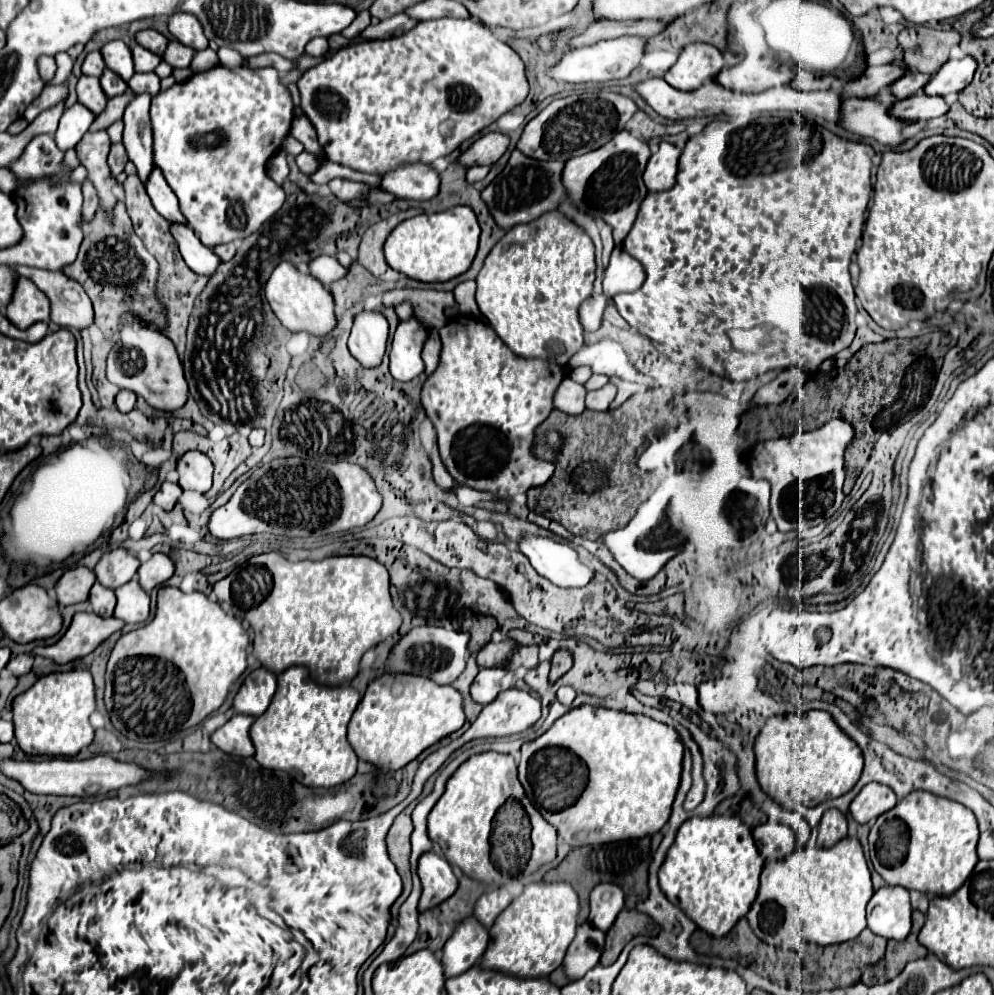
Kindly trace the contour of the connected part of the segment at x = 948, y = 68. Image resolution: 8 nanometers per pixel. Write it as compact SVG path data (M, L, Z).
M963 57L963 59L949 59L935 75L933 79L925 85L927 95L939 95L939 97L951 97L963 91L977 69L977 61L973 57Z

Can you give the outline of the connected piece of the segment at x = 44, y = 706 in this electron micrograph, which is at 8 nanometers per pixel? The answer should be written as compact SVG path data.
M87 669L49 673L35 681L25 693L13 699L15 741L27 755L75 757L93 741L89 715L95 711L95 689Z

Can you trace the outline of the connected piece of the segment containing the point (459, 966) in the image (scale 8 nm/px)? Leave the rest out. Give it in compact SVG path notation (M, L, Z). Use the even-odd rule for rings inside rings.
M475 917L461 921L461 925L457 925L455 933L449 937L449 941L443 947L441 963L445 975L455 977L477 965L487 949L487 941L489 933L481 923L477 923Z

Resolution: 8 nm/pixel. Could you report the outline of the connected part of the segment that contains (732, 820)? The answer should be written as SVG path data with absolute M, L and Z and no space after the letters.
M691 817L679 827L677 839L667 851L659 869L659 887L699 929L723 937L747 915L755 901L763 863L765 859L755 847L751 829L737 817Z

